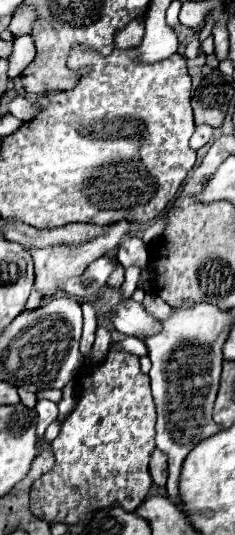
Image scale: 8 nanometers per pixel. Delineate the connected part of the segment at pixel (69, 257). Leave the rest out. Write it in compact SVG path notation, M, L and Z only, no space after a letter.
M118 222L114 228L110 228L110 232L106 232L106 234L102 234L102 236L94 238L92 242L88 242L88 244L84 244L84 246L70 246L70 248L68 248L68 246L50 246L50 248L42 248L42 250L30 248L30 254L32 254L32 258L34 258L34 272L36 272L36 282L34 282L34 286L36 286L44 296L52 296L54 292L60 290L58 284L60 284L62 280L68 280L70 276L82 274L84 268L86 268L90 262L94 262L96 258L100 258L100 256L108 254L110 250L114 250L114 248L120 244L120 240L124 238L126 230L128 230L128 224L126 224L126 222Z

